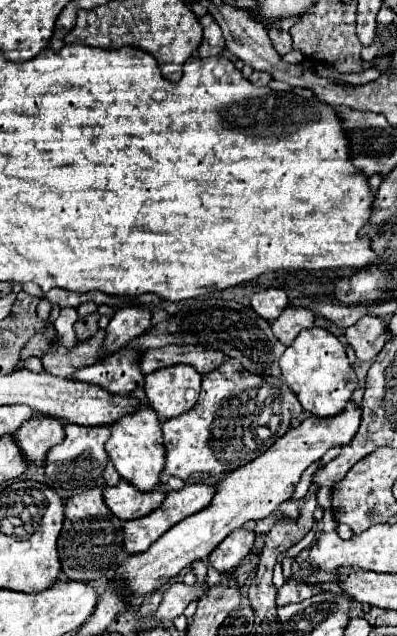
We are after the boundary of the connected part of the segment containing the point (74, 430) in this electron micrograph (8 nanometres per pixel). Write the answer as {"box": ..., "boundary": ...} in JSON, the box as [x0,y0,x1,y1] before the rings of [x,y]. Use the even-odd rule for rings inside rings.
{"box":[44,425,110,493],"boundary":[[[66,425],[66,439],[60,445],[54,445],[46,455],[44,473],[50,479],[54,489],[74,491],[80,493],[82,489],[92,489],[96,485],[106,485],[102,473],[108,463],[108,453],[104,443],[110,439],[108,427],[80,427],[80,425]]]}

